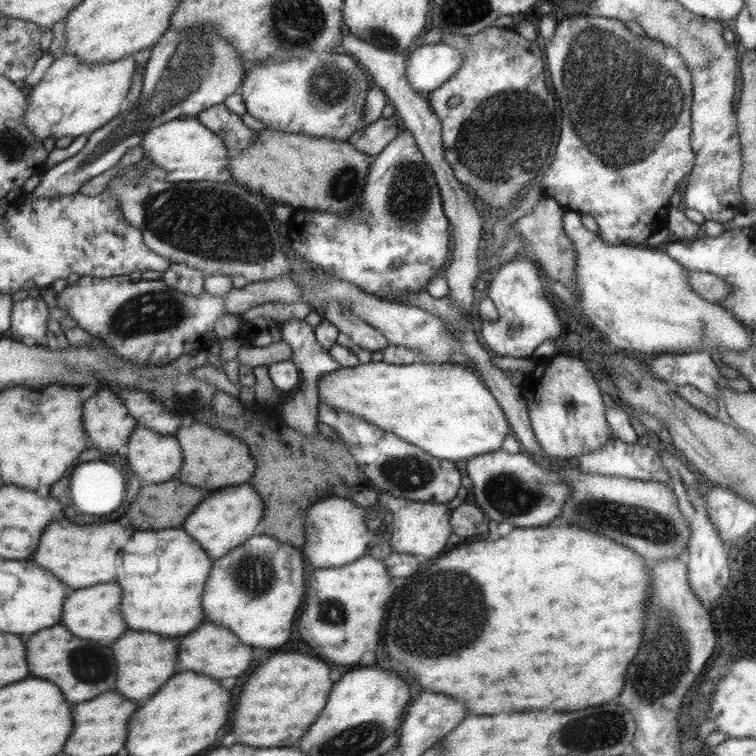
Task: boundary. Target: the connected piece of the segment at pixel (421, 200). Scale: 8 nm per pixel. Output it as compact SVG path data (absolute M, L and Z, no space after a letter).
M409 130L399 132L380 154L373 156L364 182L358 208L343 218L340 214L296 208L288 225L287 247L291 252L316 265L321 272L340 278L361 292L380 299L392 300L403 292L416 292L427 287L448 260L450 221L445 215L439 186L430 165Z

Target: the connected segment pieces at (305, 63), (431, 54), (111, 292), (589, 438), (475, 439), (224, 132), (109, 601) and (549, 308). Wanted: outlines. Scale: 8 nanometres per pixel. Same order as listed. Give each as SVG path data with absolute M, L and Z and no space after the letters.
M312 52L299 61L253 62L239 88L246 112L264 125L316 138L348 138L367 124L362 121L368 92L368 72L350 54Z
M446 43L414 46L406 54L406 79L418 93L429 94L447 82L464 62L464 53Z
M130 275L110 278L81 276L78 282L68 285L63 292L58 293L58 308L68 311L68 316L77 321L77 326L86 330L90 336L104 341L122 359L132 359L138 363L166 364L192 351L211 351L210 338L215 331L214 324L227 314L224 297L214 296L207 291L199 296L183 294L158 279L158 276L152 275L141 279L132 279Z
M576 356L545 358L546 366L540 373L540 386L534 402L527 401L528 414L536 441L544 455L570 459L586 451L596 451L608 443L612 436L606 423L606 404L600 386L588 366Z
M371 361L356 367L340 367L318 381L318 393L319 400L328 406L356 414L384 433L392 433L440 460L468 462L472 457L502 449L504 438L512 434L504 411L480 374L456 363L438 366L421 361L402 365Z
M224 102L202 110L196 118L220 136L233 152L248 150L256 142L256 131L244 124L242 117L230 111Z
M117 581L73 589L64 601L61 622L78 638L98 641L102 646L111 646L128 629L128 624L122 618L120 603L122 603L122 589Z
M519 253L512 260L504 262L487 284L488 295L494 301L500 318L496 322L483 320L481 332L486 346L496 356L531 358L544 340L555 341L562 334L562 322L554 306L546 300L546 290L542 284L544 283L538 274L537 264Z

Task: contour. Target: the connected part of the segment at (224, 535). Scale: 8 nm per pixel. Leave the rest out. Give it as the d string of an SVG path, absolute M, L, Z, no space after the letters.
M248 482L222 487L206 494L188 515L182 528L199 542L206 554L215 561L254 535L263 516L264 500L260 498L260 492Z

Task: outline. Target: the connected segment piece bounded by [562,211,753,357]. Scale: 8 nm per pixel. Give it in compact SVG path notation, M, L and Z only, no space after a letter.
M568 211L564 214L564 231L566 235L574 241L574 249L576 249L576 266L574 266L574 275L576 275L575 292L579 295L578 306L580 312L586 316L586 320L590 321L592 326L596 327L600 332L606 336L606 341L612 346L616 346L618 350L629 352L632 354L642 355L643 357L651 357L663 353L682 353L684 352L708 352L714 351L731 351L740 353L746 350L751 350L753 341L752 333L744 327L730 312L727 312L722 306L716 302L707 302L703 300L698 294L694 293L692 286L688 280L689 270L676 262L674 258L668 256L668 253L658 251L658 249L651 248L646 245L636 244L608 244L604 242L604 238L600 238L597 232L588 230L582 223L582 215L574 211Z

